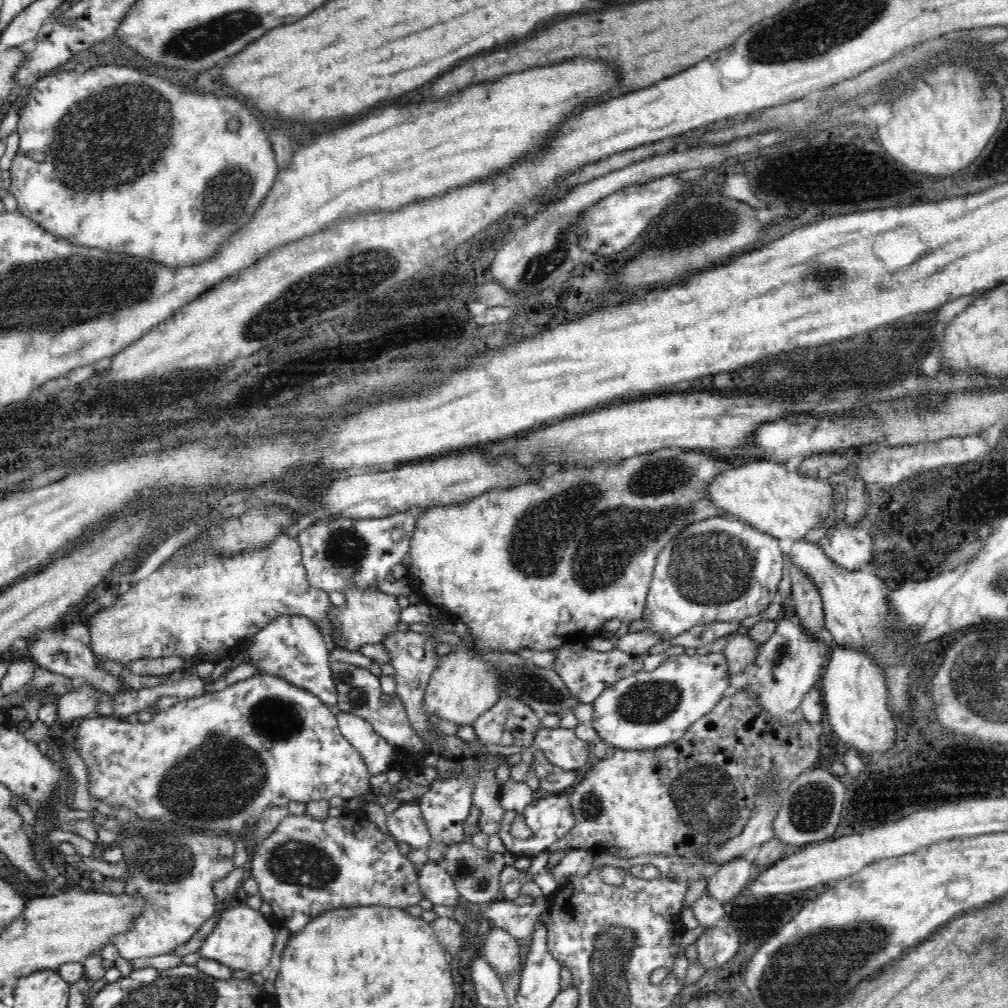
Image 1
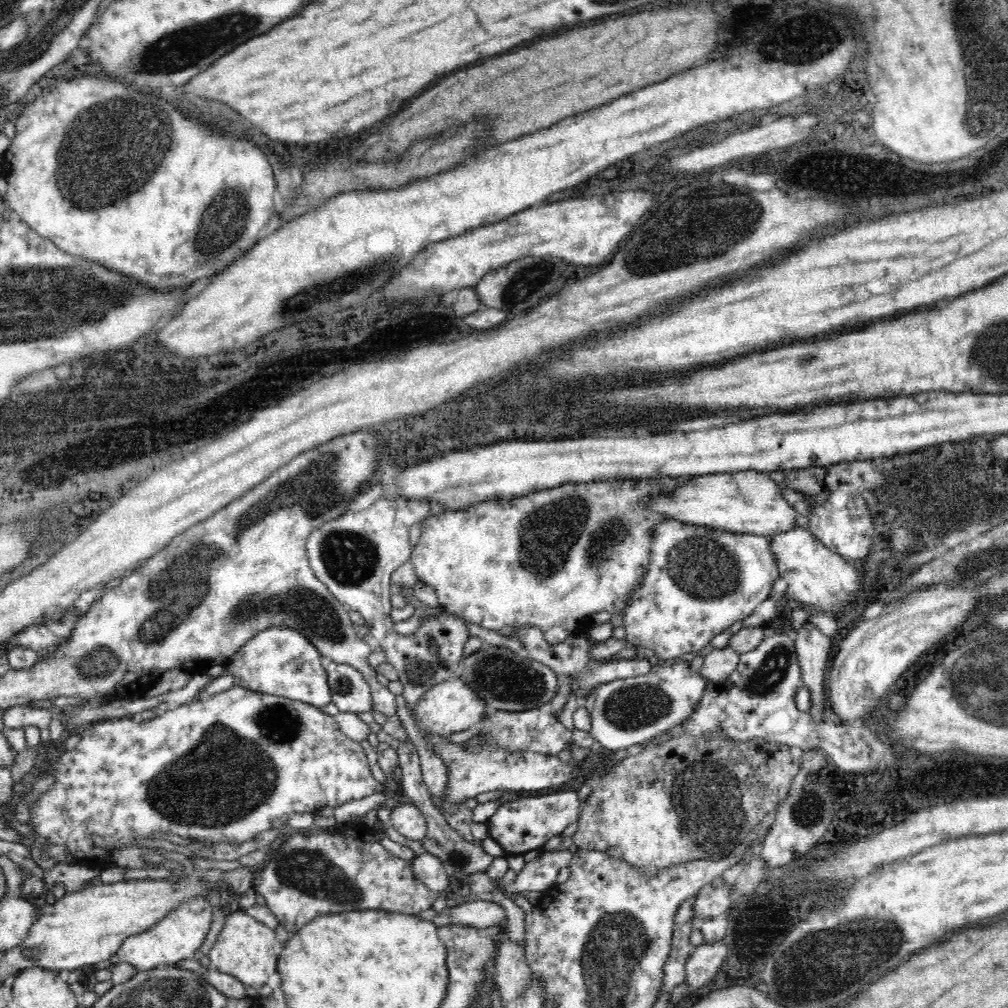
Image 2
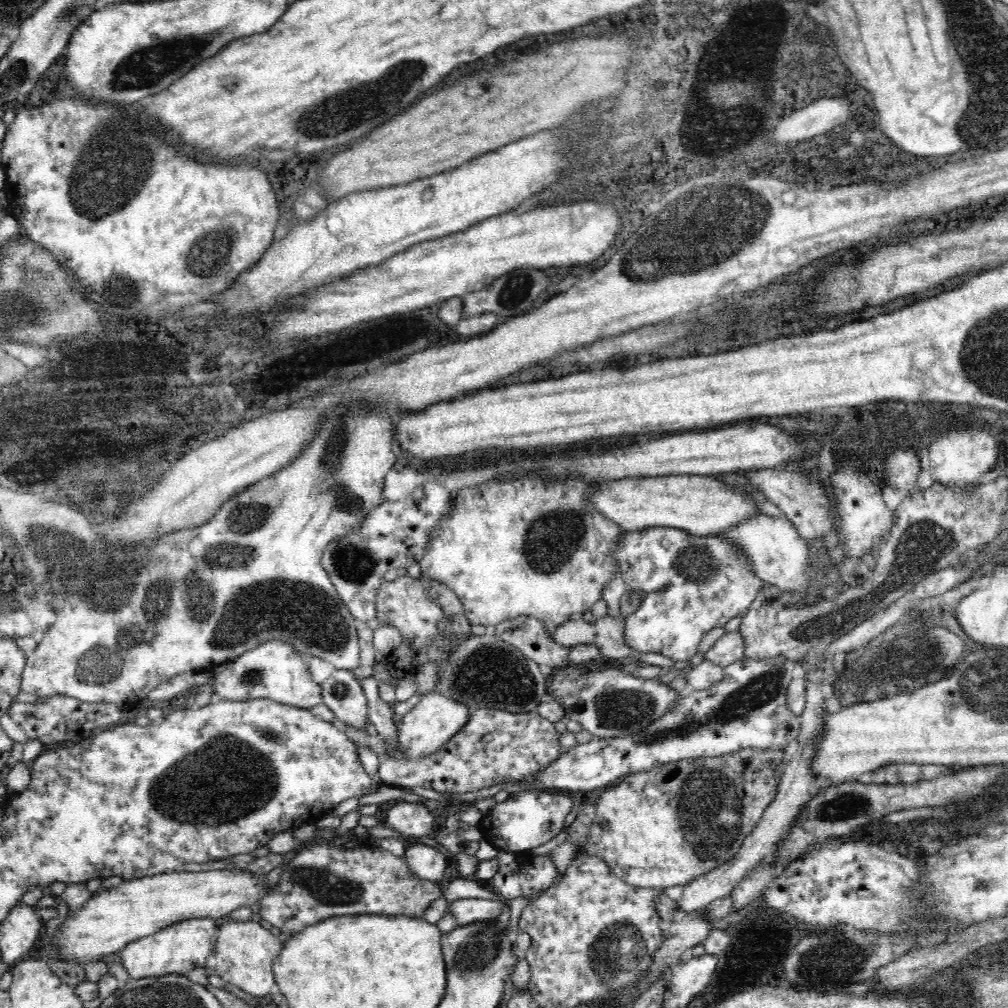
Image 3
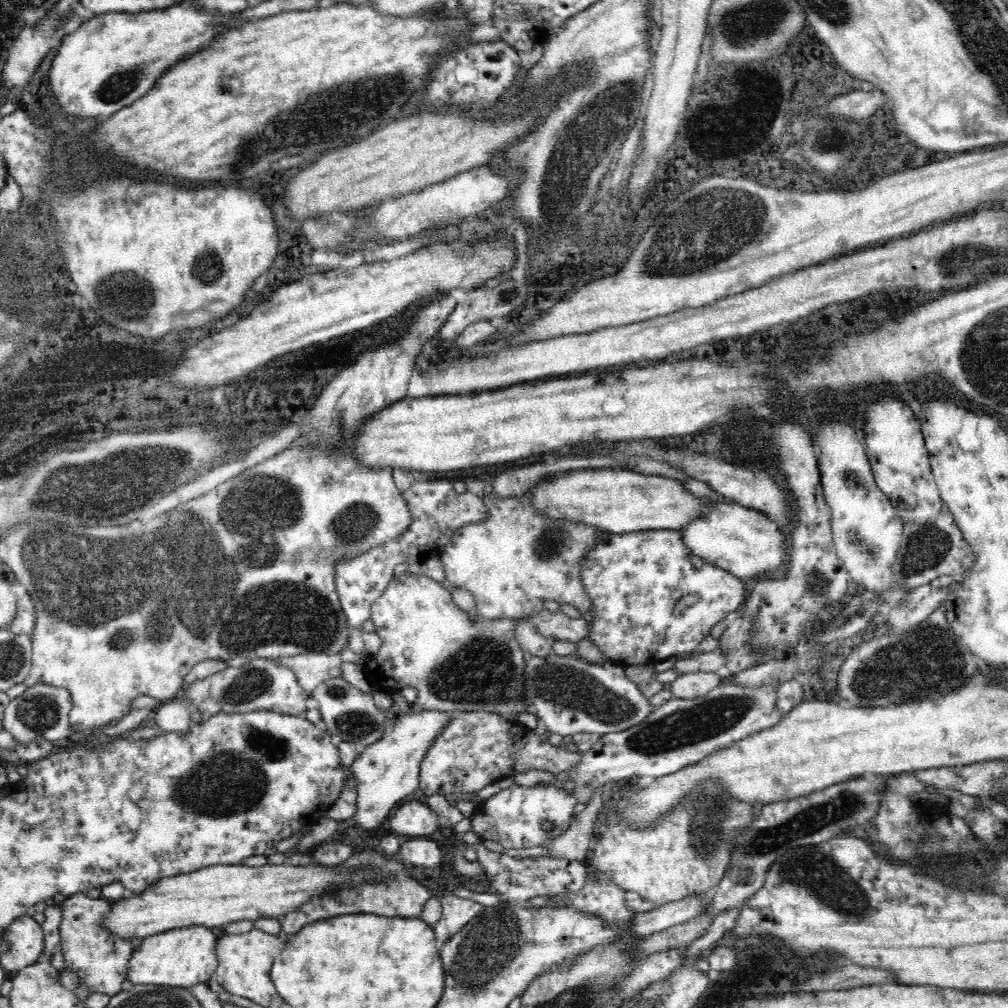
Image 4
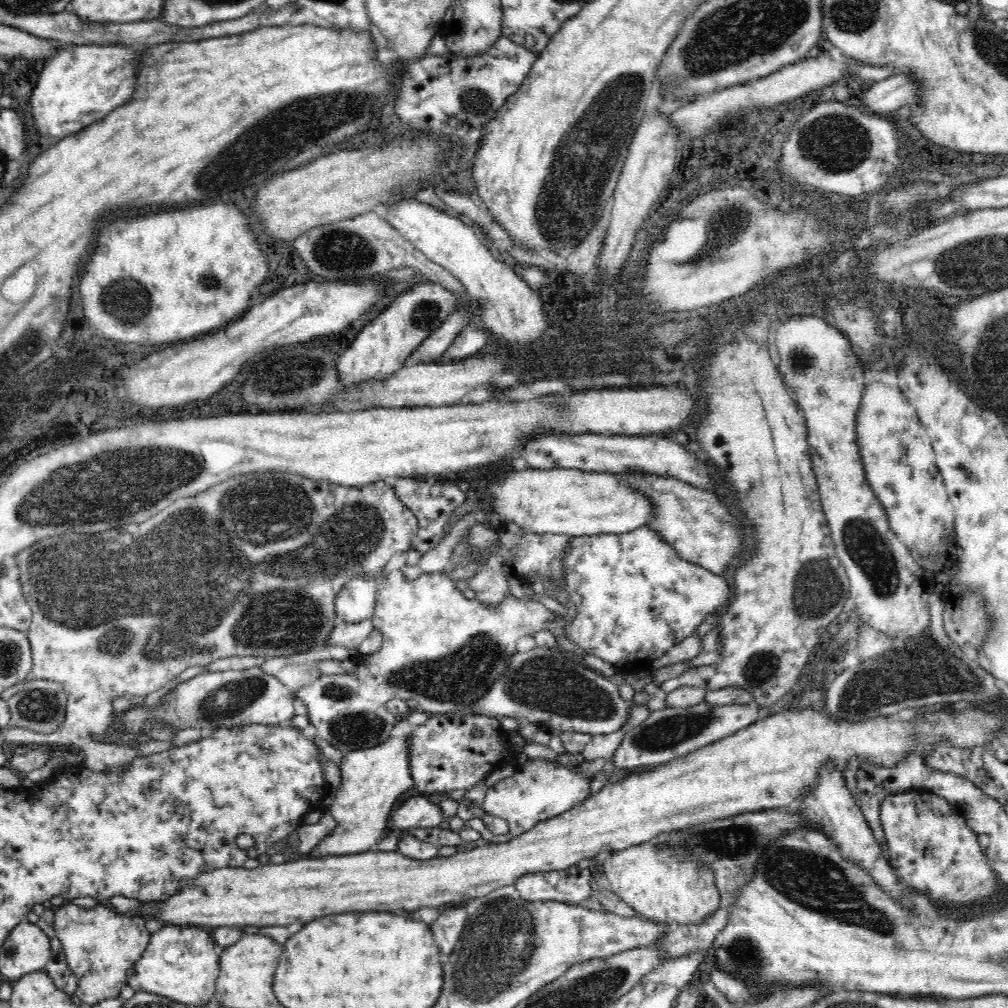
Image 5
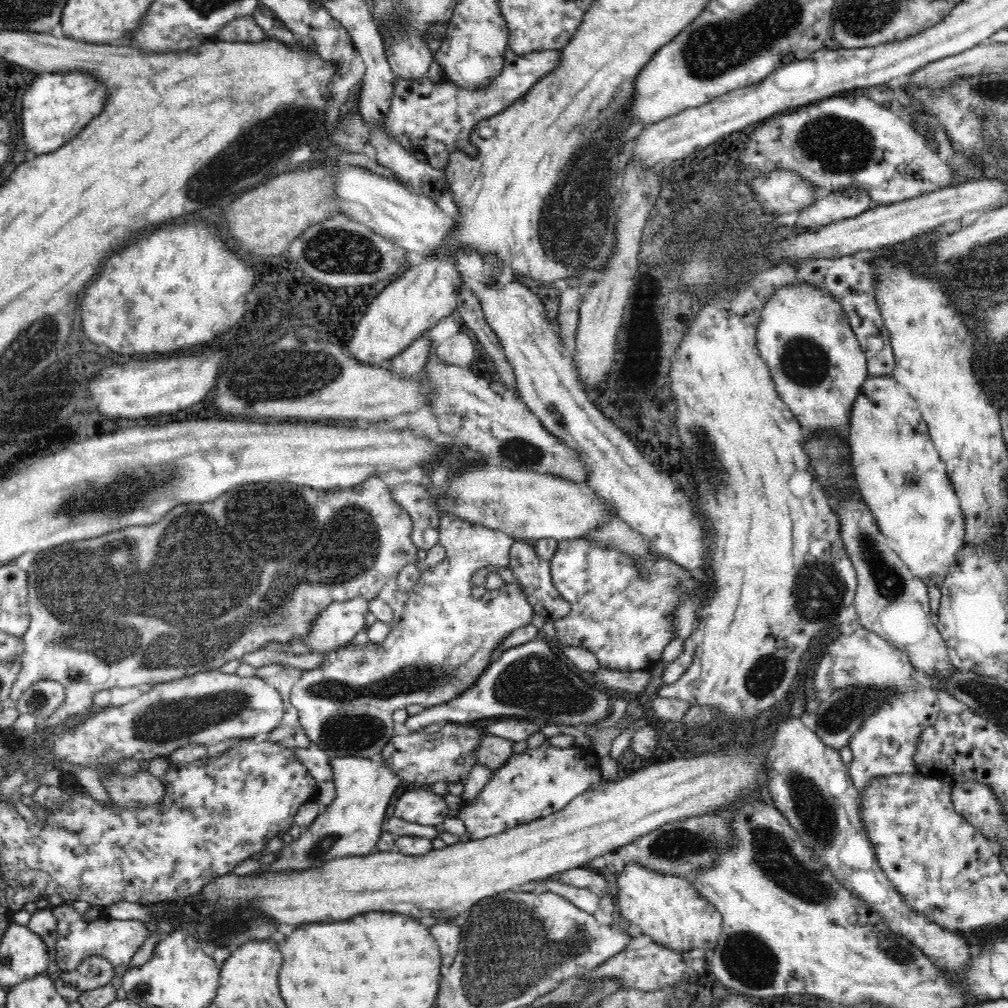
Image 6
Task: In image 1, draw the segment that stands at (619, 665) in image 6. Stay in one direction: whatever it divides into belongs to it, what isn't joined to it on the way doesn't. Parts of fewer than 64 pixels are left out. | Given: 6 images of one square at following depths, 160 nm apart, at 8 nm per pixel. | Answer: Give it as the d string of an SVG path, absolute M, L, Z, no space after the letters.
M712 517L708 520L703 520L700 522L693 522L688 526L685 526L685 529L681 533L678 533L662 550L658 553L656 557L656 566L653 570L653 575L651 578L651 585L648 591L647 603L645 604L645 609L642 615L644 622L646 622L645 630L650 632L657 632L661 636L661 643L666 646L666 649L669 648L667 644L670 640L674 640L676 636L692 630L694 626L700 624L712 624L714 622L742 622L744 618L748 616L754 616L759 614L768 608L770 602L776 594L776 588L780 580L782 580L782 563L784 554L778 545L778 539L769 534L764 534L763 532L758 532L755 528L748 526L746 523L743 523L741 520L736 518L726 518L726 517Z

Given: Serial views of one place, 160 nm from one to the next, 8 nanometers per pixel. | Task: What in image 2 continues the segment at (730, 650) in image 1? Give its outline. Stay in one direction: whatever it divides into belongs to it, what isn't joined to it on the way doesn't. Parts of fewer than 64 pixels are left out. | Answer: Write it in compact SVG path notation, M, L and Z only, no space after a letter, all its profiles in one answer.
M728 646L712 650L703 658L703 664L699 668L701 678L707 680L708 684L726 682L732 672L736 670L739 658L738 652Z

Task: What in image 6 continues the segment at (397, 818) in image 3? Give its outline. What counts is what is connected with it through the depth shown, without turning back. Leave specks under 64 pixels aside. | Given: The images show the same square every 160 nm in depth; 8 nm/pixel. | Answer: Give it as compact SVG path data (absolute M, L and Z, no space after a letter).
M429 786L405 791L397 800L395 815L422 826L441 827L448 814L447 802Z

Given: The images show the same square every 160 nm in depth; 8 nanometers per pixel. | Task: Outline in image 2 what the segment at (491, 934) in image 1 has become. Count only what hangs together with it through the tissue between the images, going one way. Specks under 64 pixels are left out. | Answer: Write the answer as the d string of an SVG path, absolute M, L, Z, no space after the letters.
M503 939L499 946L496 946L496 956L491 963L492 978L495 980L504 1003L512 1002L516 998L520 998L522 994L527 992L533 977L531 976L531 968L525 959L525 945L518 945L516 941L511 939Z

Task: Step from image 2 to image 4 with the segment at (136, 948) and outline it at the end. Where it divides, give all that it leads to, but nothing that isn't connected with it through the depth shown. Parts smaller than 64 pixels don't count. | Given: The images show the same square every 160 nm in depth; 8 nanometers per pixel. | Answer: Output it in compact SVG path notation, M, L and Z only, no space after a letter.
M194 925L175 928L142 939L140 948L128 962L127 980L133 985L160 985L191 990L192 986L209 982L218 966L216 944L218 936L208 927Z

